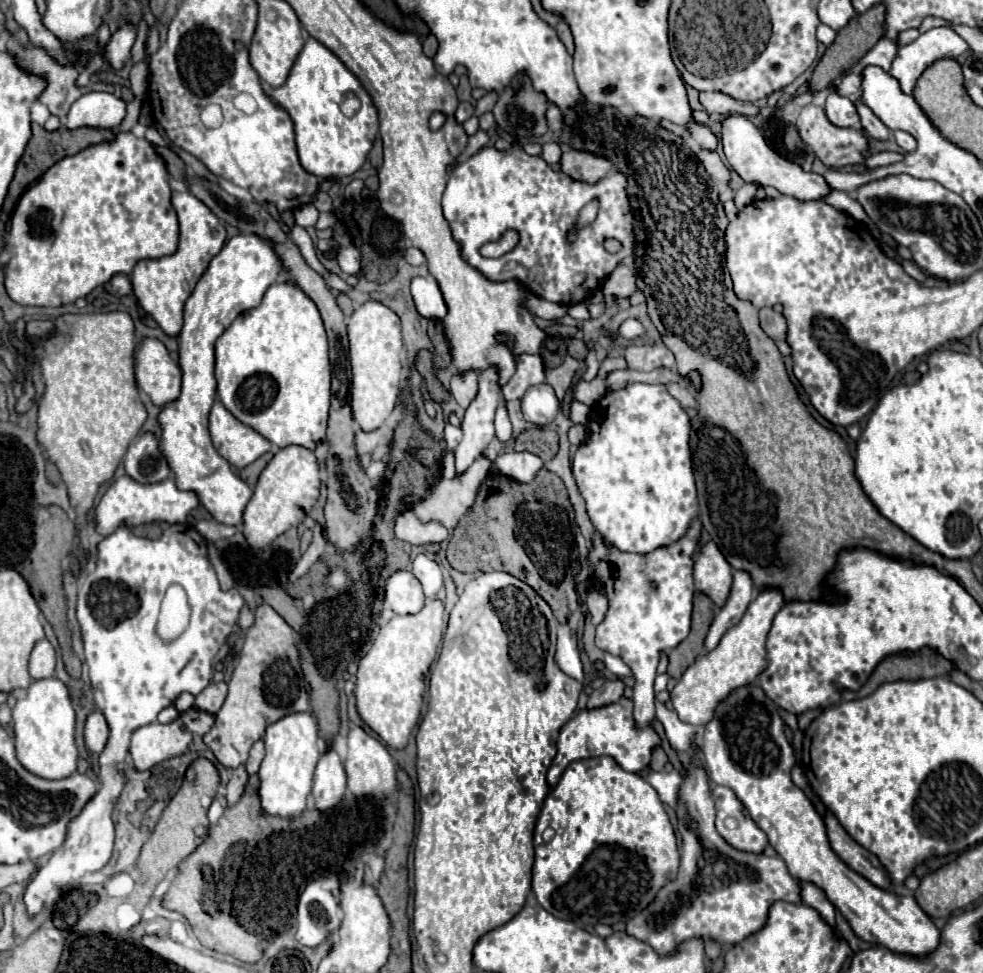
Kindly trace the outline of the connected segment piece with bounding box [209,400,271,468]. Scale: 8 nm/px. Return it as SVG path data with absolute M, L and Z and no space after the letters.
M215 400L209 414L209 432L215 450L235 468L245 468L271 450L267 438L243 426L219 400Z

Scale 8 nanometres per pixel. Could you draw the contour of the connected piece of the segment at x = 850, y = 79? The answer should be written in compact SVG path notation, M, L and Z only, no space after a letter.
M849 72L849 74L845 74L845 76L835 84L835 90L837 90L841 96L853 98L855 92L859 90L859 86L861 86L861 76L857 76L855 72Z

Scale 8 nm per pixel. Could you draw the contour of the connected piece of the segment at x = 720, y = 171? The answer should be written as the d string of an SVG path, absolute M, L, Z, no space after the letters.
M699 148L695 154L699 156L699 162L705 166L707 174L709 174L711 178L715 178L715 180L719 180L719 182L725 182L725 184L729 182L729 170L725 168L725 164L721 162L721 158L719 158L717 152Z

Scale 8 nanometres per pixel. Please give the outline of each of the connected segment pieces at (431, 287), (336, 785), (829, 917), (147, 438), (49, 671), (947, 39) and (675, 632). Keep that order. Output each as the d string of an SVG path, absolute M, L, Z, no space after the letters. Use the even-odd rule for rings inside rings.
M431 276L429 278L415 278L411 282L411 294L415 300L415 308L423 318L437 320L447 314L445 300L441 296L439 284L435 282L435 278L431 278Z
M329 746L315 768L315 780L313 780L313 800L315 808L321 814L333 812L345 794L345 770L341 766L339 756L335 754L333 746Z
M799 880L799 890L801 890L801 892L799 892L799 894L801 894L801 900L803 900L807 906L819 910L827 924L835 926L835 908L833 908L833 904L829 902L829 898L825 896L825 892L823 892L819 886L815 886L815 884L811 884L811 882L805 882L805 880Z
M151 432L139 434L125 454L127 474L143 484L155 484L171 476L171 468L159 450L159 440Z
M47 638L39 640L31 652L29 660L29 674L39 680L39 678L51 678L55 670L55 648Z
M931 28L921 34L915 42L899 48L889 74L901 82L901 90L905 94L911 94L917 78L927 66L931 66L939 58L957 58L967 52L967 42L953 28Z
M693 520L687 536L679 542L653 550L651 554L625 554L609 550L601 536L595 536L589 562L593 566L593 576L599 580L605 596L609 598L609 612L605 620L597 626L597 646L619 658L633 670L633 718L635 726L643 728L655 720L655 692L653 680L657 674L659 652L675 648L687 634L691 626L691 596L693 586L693 552L697 548L697 538L701 534L699 520ZM657 582L657 588L651 586Z

